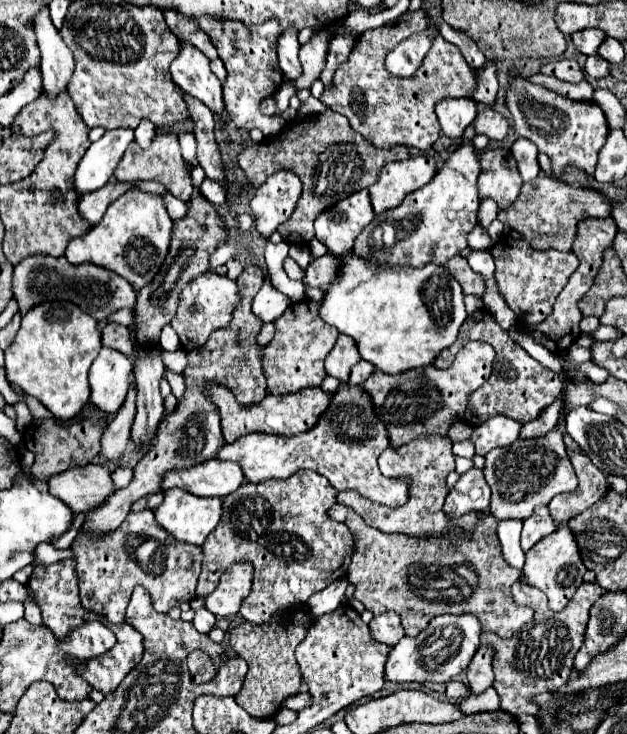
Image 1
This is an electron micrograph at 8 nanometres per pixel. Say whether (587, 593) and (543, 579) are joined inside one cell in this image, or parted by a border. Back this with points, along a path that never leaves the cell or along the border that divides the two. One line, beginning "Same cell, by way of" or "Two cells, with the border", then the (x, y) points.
Two cells, with the border (523, 579), (530, 586), (544, 592), (547, 596), (549, 607), (553, 611), (562, 611), (566, 608), (568, 602), (574, 597), (576, 590), (583, 582)

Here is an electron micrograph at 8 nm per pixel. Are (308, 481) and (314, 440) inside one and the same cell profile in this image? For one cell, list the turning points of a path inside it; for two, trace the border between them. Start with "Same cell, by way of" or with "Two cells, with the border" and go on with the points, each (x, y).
Two cells, with the border (245, 483), (257, 484), (269, 479), (286, 479), (293, 476), (297, 471), (301, 471), (301, 469), (310, 469), (325, 476), (329, 483), (339, 491)

